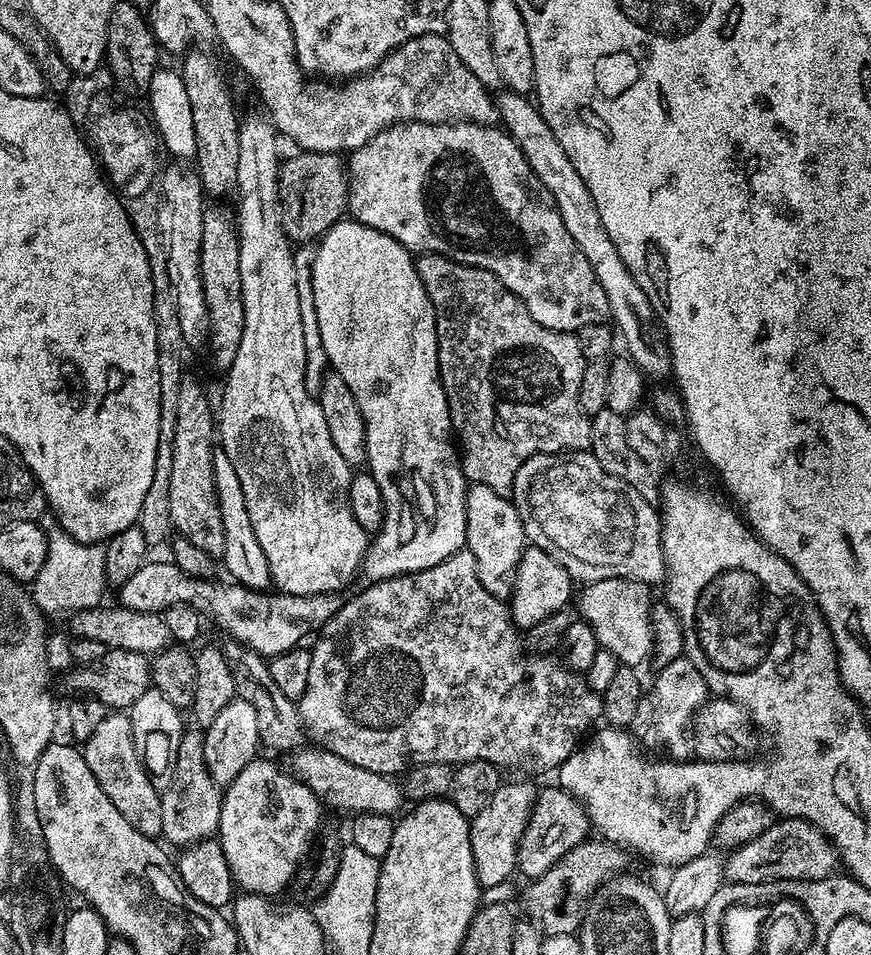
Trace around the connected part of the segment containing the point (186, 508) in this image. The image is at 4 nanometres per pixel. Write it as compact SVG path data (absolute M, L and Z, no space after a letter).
M186 374L182 378L182 386L178 386L178 422L174 426L174 466L170 470L170 518L173 529L184 536L198 550L202 550L213 558L223 557L226 534L222 530L222 514L220 499L216 493L216 479L212 461L212 444L214 448L214 404L208 401L204 388L192 377Z

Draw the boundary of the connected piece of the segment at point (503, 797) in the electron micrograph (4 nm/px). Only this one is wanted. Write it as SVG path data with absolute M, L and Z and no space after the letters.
M516 780L513 784L501 783L500 789L478 810L478 814L470 820L470 846L474 854L476 877L481 889L496 888L511 878L517 871L520 859L520 840L532 817L532 807L536 805L537 785L527 784L524 780Z

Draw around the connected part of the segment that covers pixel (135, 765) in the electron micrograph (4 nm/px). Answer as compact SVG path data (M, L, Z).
M113 711L90 734L88 740L83 741L82 751L86 758L86 766L90 766L90 774L98 778L98 786L114 802L114 807L142 834L153 838L160 836L162 830L162 802L160 793L148 777L144 763L140 761L138 750L134 746L132 727L127 715L123 711Z

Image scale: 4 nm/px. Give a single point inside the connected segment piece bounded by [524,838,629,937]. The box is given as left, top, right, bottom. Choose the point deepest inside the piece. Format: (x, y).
(555, 901)

